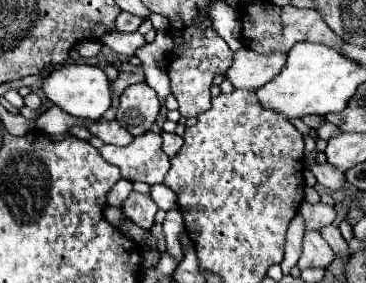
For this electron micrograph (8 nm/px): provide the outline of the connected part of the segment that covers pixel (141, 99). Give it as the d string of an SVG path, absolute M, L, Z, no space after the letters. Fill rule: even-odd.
M141 82L125 88L117 108L117 122L123 128L127 128L133 136L141 136L151 128L157 114L159 114L159 98L149 84Z

